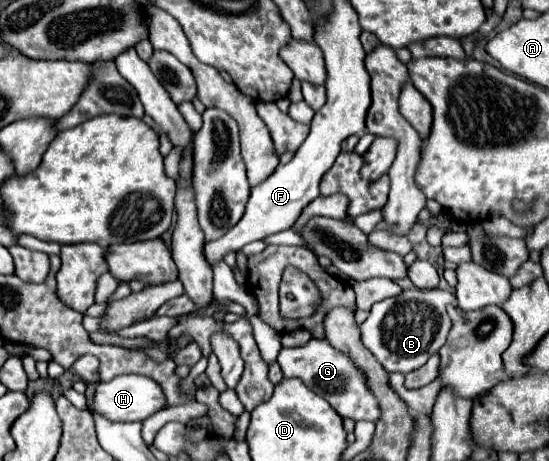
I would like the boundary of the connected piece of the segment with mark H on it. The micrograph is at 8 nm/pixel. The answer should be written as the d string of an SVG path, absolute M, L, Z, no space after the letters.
M120 375L108 383L98 383L96 395L92 399L92 411L112 421L144 421L162 407L164 407L164 393L160 385L144 375Z

